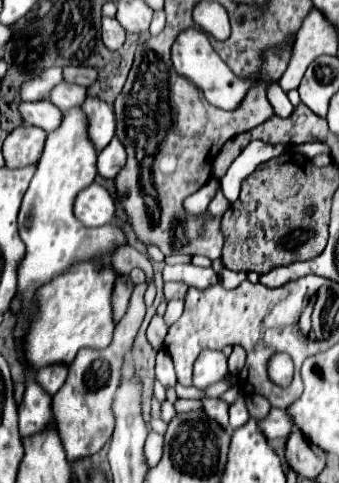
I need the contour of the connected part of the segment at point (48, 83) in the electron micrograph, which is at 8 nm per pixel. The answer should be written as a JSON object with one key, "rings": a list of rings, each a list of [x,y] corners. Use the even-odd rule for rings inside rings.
{"rings":[[[53,67],[47,69],[45,73],[37,75],[35,79],[25,81],[21,97],[23,101],[41,101],[41,99],[49,99],[49,93],[55,85],[59,85],[63,81],[63,69],[61,67]]]}

